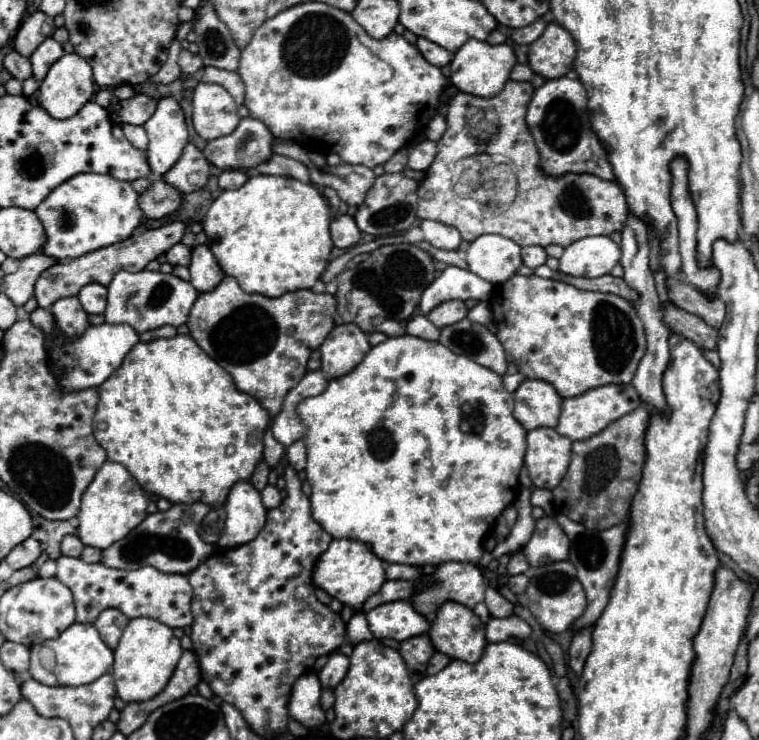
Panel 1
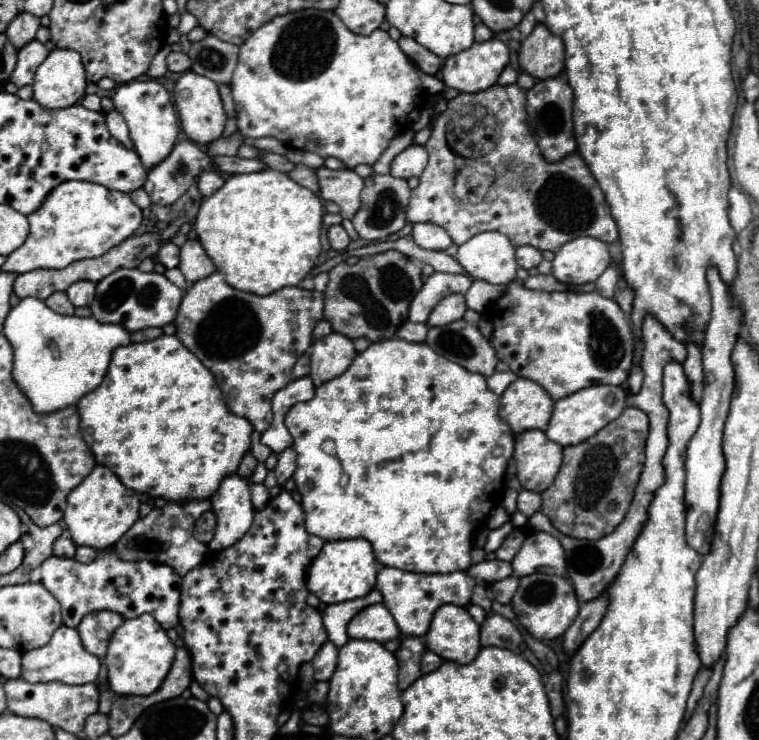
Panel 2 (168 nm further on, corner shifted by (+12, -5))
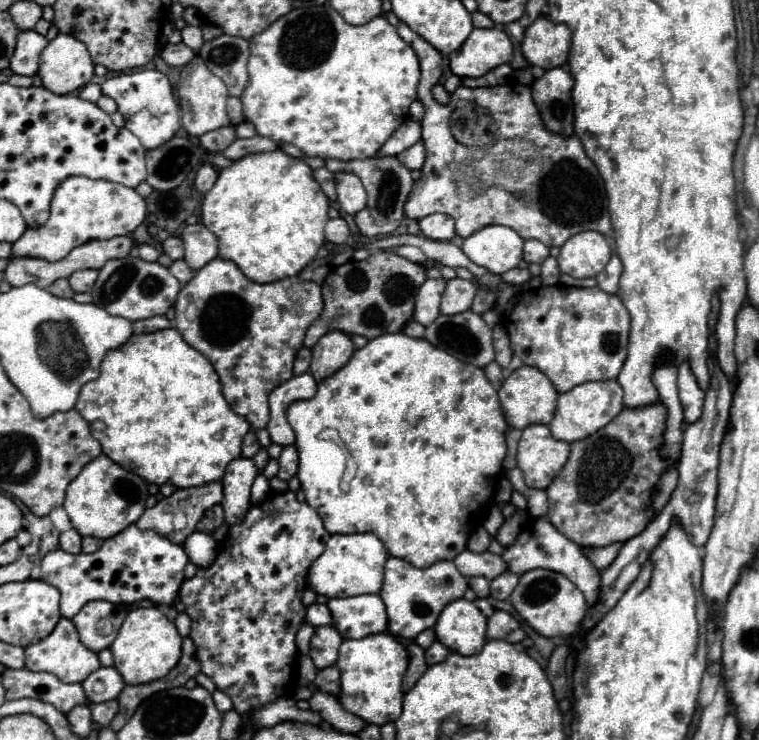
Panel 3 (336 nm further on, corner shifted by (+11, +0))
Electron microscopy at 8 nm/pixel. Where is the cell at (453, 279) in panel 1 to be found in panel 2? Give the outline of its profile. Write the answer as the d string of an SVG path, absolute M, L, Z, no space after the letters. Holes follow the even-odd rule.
M434 272L420 292L414 296L408 318L412 322L426 322L432 308L450 294L466 294L466 290L472 286L472 280L466 274L446 274L446 272Z

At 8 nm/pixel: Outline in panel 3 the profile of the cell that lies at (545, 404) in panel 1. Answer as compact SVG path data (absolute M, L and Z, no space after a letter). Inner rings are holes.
M529 365L515 369L499 387L499 401L501 401L501 409L505 413L505 419L511 427L517 427L517 429L525 429L527 425L533 425L533 423L547 425L553 419L553 413L557 407L557 397L559 397L559 393L555 391L555 387L547 379L547 375Z

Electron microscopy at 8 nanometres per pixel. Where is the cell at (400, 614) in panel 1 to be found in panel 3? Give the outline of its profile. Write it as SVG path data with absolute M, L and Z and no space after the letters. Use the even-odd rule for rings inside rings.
M379 595L335 597L327 601L333 623L345 639L361 639L387 631L387 613Z

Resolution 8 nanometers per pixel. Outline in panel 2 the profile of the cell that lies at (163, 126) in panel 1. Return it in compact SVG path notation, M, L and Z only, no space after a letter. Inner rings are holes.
M134 80L116 88L112 100L114 100L116 110L124 116L130 128L130 138L134 142L134 148L142 164L146 166L146 170L154 168L158 162L162 162L162 158L166 158L166 154L170 154L180 132L178 116L170 102L170 94L156 80Z

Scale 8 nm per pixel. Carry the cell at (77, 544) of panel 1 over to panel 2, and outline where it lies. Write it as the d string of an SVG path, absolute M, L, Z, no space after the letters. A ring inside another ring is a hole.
M60 536L60 538L54 542L54 556L74 558L74 552L76 552L76 544L74 544L68 536Z

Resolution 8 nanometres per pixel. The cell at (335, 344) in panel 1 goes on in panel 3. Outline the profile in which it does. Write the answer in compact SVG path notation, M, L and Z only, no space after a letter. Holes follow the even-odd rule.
M329 331L321 337L321 343L313 347L313 361L311 361L311 375L317 383L331 377L335 371L339 371L347 361L351 359L355 347L351 343L351 337L347 333Z

